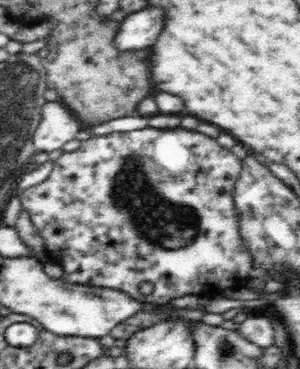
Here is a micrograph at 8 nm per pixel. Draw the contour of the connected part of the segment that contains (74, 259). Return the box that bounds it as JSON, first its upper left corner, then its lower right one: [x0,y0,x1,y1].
[21,126,253,308]

